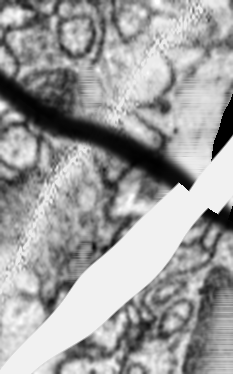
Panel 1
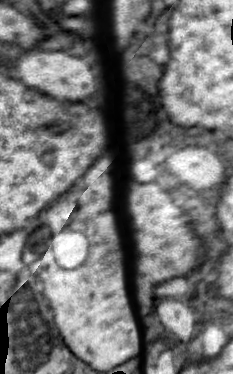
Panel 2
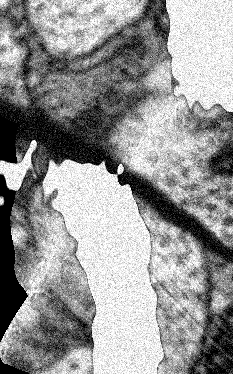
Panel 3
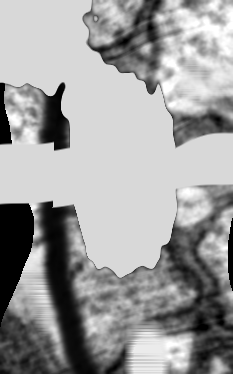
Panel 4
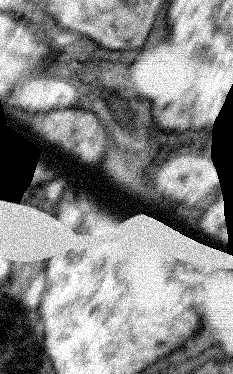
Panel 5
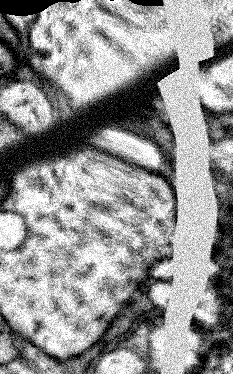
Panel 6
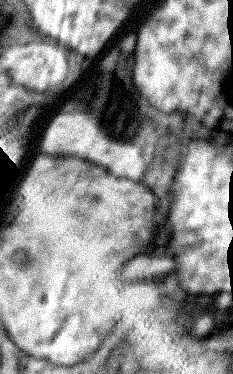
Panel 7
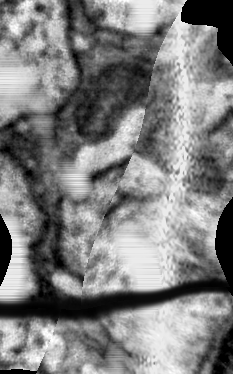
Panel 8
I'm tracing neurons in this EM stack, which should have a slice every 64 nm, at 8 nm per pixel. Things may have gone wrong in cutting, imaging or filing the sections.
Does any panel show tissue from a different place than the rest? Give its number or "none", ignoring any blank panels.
1

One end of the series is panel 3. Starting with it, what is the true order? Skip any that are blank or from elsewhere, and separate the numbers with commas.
3, 5, 4, 2, 6, 8, 7

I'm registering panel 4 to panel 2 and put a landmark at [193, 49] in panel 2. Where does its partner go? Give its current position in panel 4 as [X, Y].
[176, 42]

